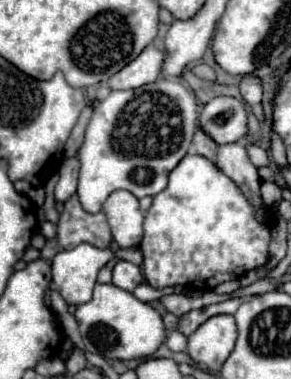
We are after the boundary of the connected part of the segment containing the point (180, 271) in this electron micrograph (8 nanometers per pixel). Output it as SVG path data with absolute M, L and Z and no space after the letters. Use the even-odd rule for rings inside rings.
M186 155L170 173L168 187L154 195L154 203L146 213L144 219L144 239L140 243L140 251L144 255L144 273L146 281L154 289L174 287L174 285L190 285L192 277L208 277L206 271L214 275L214 281L220 281L222 277L240 277L250 269L262 267L268 261L268 243L270 243L270 229L272 229L272 217L270 223L260 221L256 217L258 207L252 205L246 195L240 191L240 187L230 181L222 173L222 169L216 167L216 163L206 161L202 155Z

